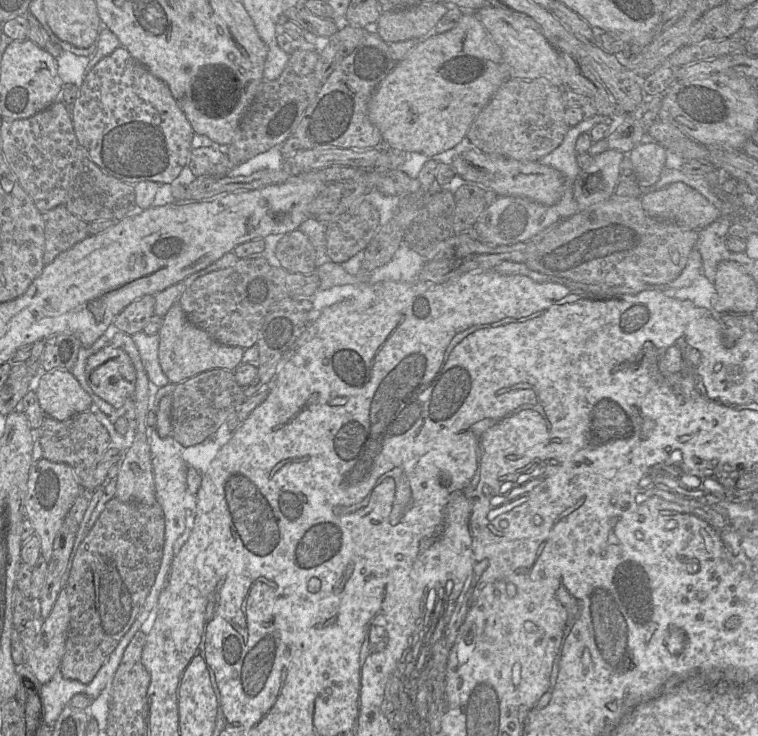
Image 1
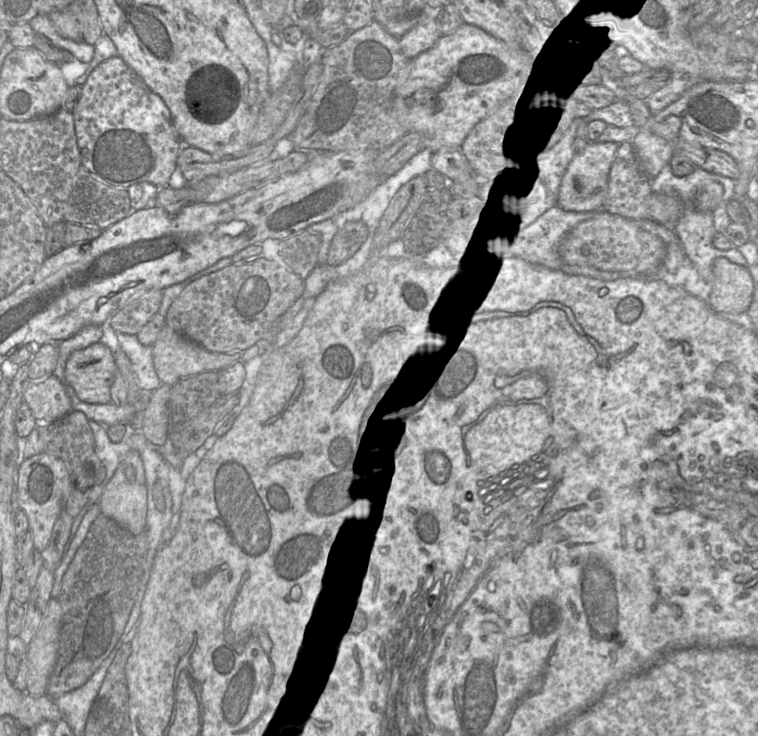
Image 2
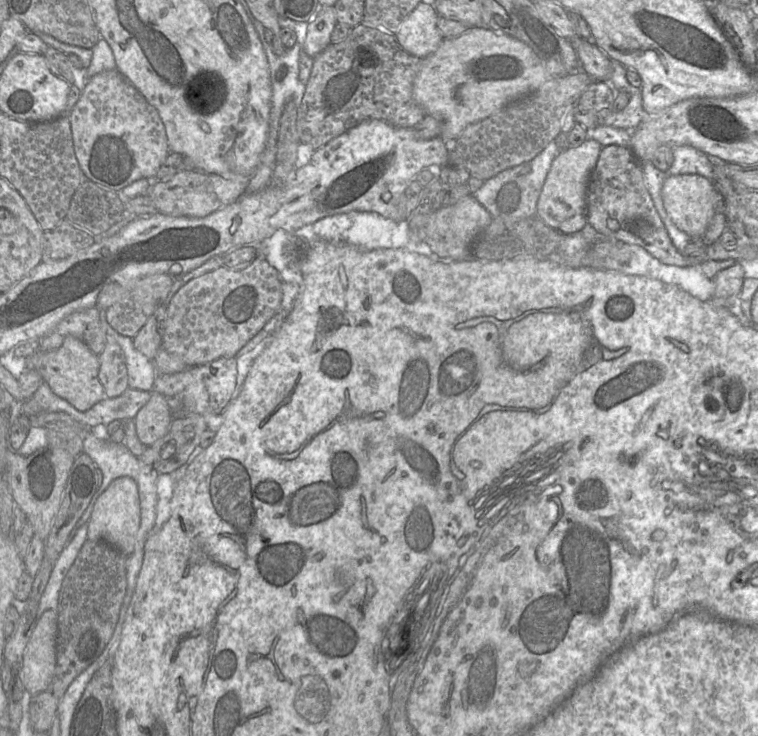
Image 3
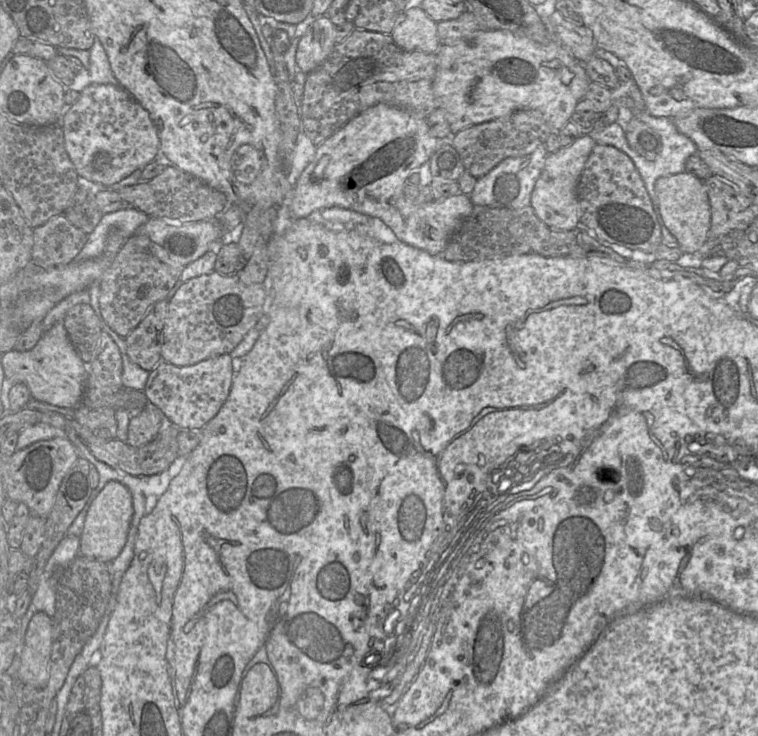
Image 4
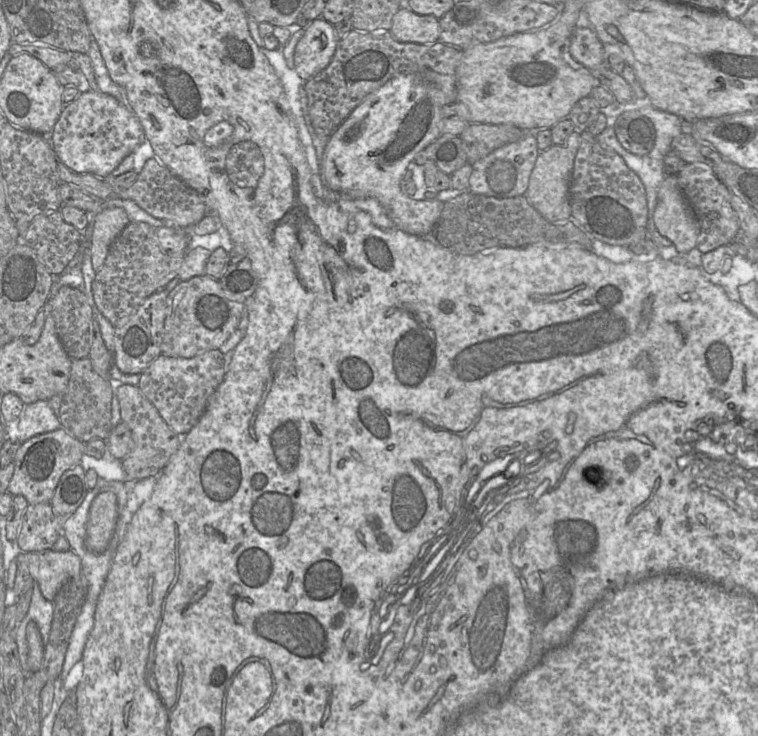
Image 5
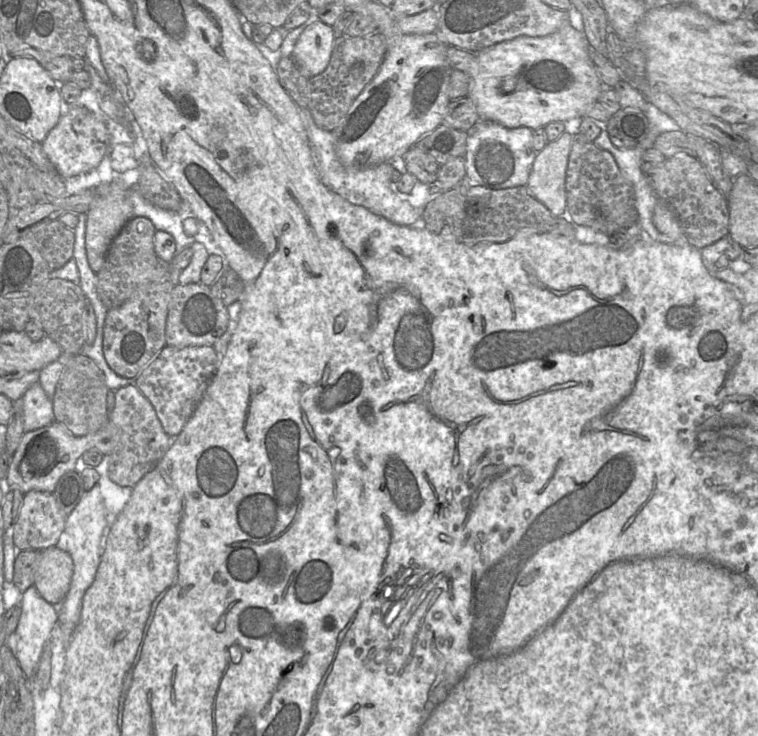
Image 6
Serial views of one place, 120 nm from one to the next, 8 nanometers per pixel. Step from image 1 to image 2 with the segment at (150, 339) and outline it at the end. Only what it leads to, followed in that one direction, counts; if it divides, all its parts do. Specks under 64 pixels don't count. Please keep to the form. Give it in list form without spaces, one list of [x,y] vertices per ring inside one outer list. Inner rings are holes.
[[[116,332],[117,343],[131,361],[137,384],[142,391],[154,391],[161,384],[158,378],[152,357],[152,346],[141,344],[136,335]]]

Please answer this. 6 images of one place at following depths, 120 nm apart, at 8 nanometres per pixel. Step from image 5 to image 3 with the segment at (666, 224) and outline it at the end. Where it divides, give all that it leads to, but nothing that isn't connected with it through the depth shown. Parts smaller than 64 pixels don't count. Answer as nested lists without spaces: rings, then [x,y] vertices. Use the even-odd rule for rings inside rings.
[[[699,174],[669,176],[663,183],[662,199],[673,223],[691,239],[704,236],[717,211],[717,189],[711,180]]]

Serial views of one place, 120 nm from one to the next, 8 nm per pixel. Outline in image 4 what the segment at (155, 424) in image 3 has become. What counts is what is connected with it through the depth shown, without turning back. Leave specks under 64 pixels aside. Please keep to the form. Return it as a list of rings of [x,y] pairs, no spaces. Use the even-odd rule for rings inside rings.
[[[148,404],[139,413],[130,413],[126,443],[132,447],[141,447],[151,442],[158,434],[163,413],[154,405]]]

